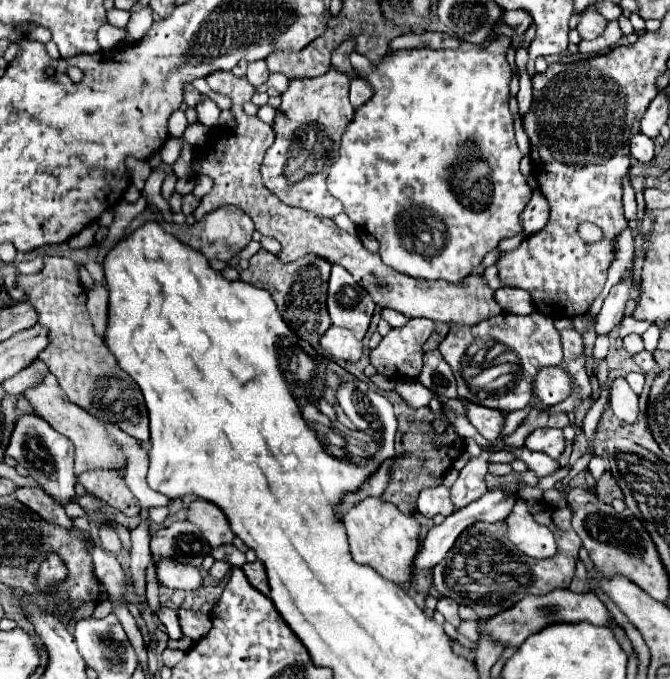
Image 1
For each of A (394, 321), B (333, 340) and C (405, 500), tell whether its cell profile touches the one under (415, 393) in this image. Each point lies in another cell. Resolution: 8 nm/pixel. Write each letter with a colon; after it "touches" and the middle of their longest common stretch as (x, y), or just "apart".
A: apart
B: apart
C: touches (407, 401)

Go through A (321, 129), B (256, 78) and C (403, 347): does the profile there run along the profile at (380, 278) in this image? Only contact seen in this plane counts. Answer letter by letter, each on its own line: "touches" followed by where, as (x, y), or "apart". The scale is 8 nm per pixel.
A: touches (261, 175)
B: touches (249, 83)
C: touches (423, 318)

